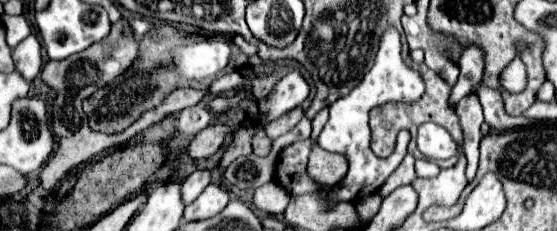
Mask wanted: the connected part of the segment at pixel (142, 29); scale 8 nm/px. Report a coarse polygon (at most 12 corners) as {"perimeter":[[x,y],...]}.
{"perimeter":[[137,18],[131,25],[133,35],[142,37],[153,28],[153,22]]}

